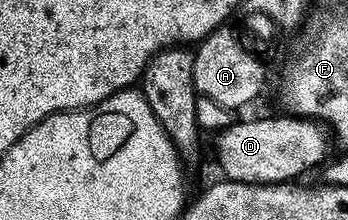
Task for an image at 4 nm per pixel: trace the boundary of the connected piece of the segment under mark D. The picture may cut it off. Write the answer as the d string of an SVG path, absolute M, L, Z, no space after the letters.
M291 115L284 117L264 117L252 121L237 121L227 124L222 133L216 139L216 151L219 159L224 162L223 175L231 182L281 183L297 180L306 169L312 169L319 164L321 166L327 156L328 137L321 128L321 124L313 120Z

